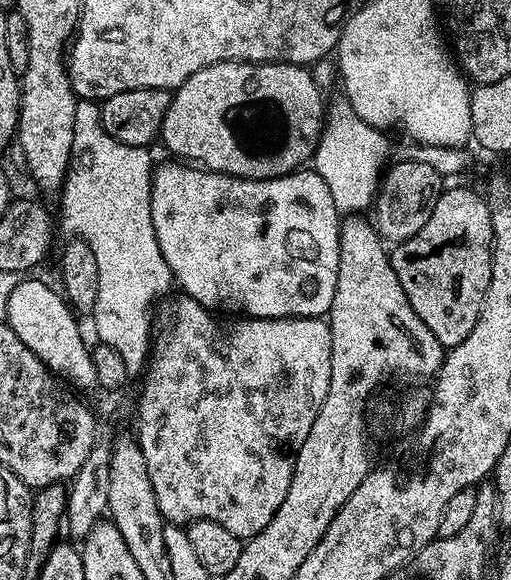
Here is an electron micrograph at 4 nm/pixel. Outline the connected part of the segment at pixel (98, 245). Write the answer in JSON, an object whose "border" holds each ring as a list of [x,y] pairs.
{"border":[[[77,99],[72,157],[68,163],[68,173],[64,175],[64,187],[58,192],[60,212],[64,215],[65,222],[72,224],[71,235],[86,241],[94,250],[94,258],[100,263],[102,295],[98,312],[99,315],[104,315],[102,342],[118,350],[122,362],[126,362],[129,374],[141,371],[150,352],[148,330],[152,326],[152,303],[174,284],[172,272],[166,266],[166,258],[162,258],[162,250],[158,250],[158,238],[154,234],[154,222],[150,218],[154,171],[154,159],[152,160],[150,153],[148,148],[126,146],[110,138],[100,117],[100,104],[95,100]]]}

